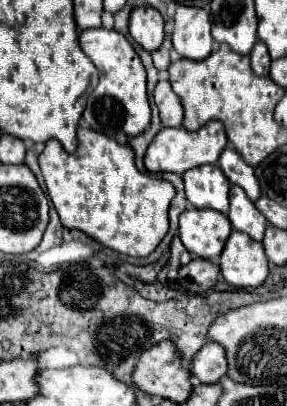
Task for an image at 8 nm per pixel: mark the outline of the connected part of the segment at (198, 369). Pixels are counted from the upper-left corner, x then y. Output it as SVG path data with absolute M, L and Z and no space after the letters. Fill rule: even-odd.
M207 343L195 357L191 373L201 383L219 383L221 377L227 375L227 357L219 343Z

